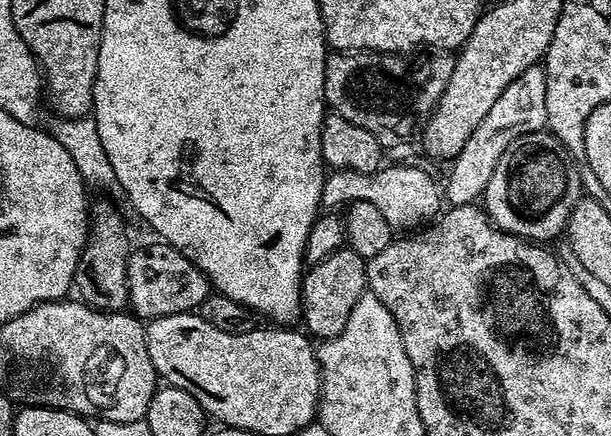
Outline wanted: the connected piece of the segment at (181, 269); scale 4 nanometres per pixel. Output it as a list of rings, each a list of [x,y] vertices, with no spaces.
[[[159,240],[149,250],[133,249],[128,256],[128,303],[141,320],[199,311],[210,293],[208,278],[182,252]]]

